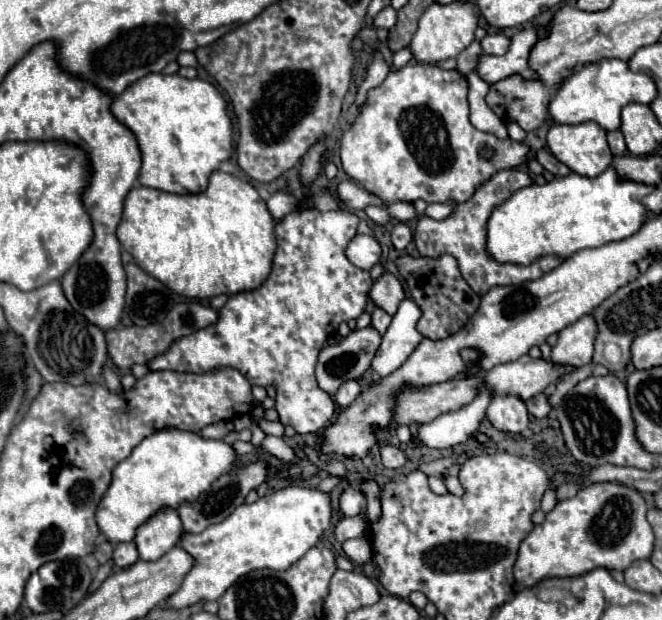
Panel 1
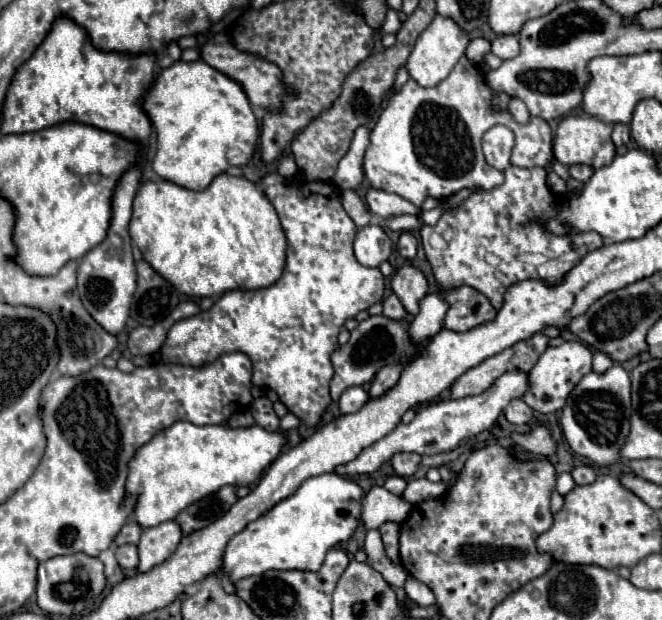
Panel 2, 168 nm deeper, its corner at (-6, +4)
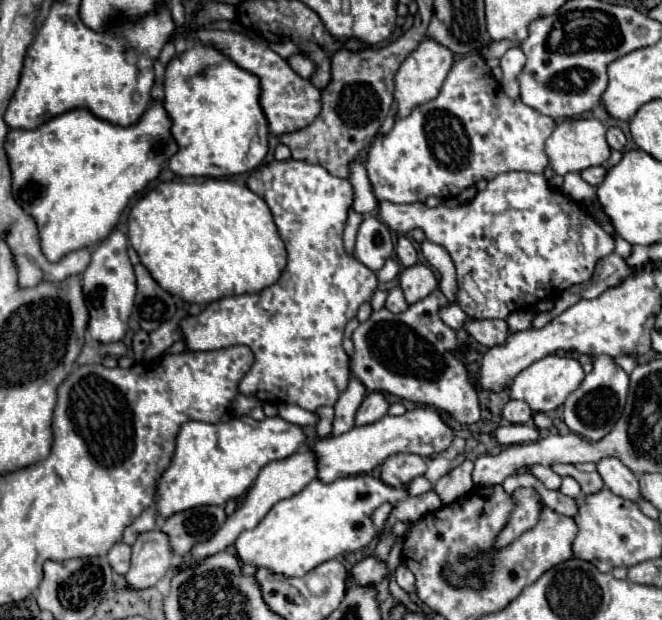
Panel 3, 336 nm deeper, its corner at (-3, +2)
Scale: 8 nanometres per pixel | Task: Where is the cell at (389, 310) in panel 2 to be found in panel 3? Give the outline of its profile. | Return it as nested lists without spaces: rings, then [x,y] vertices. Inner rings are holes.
[[[396,286],[396,288],[390,290],[388,300],[386,300],[386,308],[388,308],[390,312],[404,312],[404,310],[408,308],[408,302],[406,302],[404,292],[402,292],[400,286]]]

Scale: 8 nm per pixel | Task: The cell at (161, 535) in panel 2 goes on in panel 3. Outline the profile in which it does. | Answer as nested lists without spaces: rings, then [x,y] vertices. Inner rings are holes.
[[[160,530],[140,534],[132,546],[132,562],[126,582],[134,590],[156,586],[172,570],[172,550],[168,536]]]

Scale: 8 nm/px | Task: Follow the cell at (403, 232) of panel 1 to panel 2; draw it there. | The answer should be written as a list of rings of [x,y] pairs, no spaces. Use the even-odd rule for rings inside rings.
[[[403,232],[399,242],[397,242],[397,248],[399,248],[399,254],[405,256],[405,258],[413,258],[415,252],[417,252],[417,238],[411,234],[411,232]]]

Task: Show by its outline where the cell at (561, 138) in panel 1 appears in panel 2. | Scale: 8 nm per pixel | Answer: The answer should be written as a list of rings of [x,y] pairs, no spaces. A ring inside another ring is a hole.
[[[585,114],[567,116],[559,122],[559,128],[553,140],[553,154],[565,166],[573,166],[573,164],[587,164],[591,168],[609,166],[615,158],[615,144],[611,142],[611,130],[613,130],[611,124],[605,124],[593,116],[585,116]]]

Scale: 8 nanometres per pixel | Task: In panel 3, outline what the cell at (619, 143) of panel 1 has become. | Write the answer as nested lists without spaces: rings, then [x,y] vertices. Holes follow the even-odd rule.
[[[616,126],[608,130],[606,138],[608,138],[610,148],[614,148],[614,150],[620,150],[620,152],[622,152],[622,148],[626,146],[626,136],[624,136],[624,134],[622,134],[622,130],[620,130],[620,128],[616,128]]]

